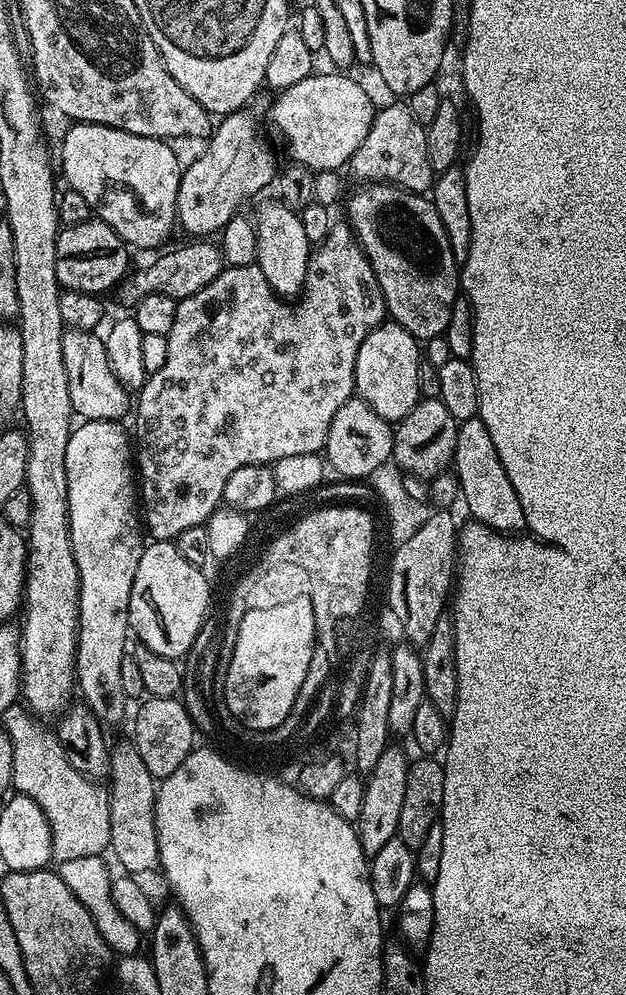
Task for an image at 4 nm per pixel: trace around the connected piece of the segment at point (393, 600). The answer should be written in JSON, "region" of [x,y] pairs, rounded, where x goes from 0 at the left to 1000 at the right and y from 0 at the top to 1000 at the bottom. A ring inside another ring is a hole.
{"region":[[[709,513],[692,514],[649,545],[631,548],[629,554],[633,556],[626,559],[626,568],[620,571],[620,607],[652,642],[647,644],[658,649],[676,649],[682,647],[687,637],[693,637],[700,621],[711,618],[712,608],[725,591],[725,576],[732,566],[732,526]]]}

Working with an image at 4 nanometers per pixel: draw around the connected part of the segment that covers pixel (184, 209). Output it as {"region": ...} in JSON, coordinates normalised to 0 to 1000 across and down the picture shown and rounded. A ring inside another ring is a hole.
{"region":[[[398,111],[371,113],[343,126],[337,137],[324,146],[326,154],[288,174],[281,196],[281,219],[307,239],[332,239],[350,234],[367,219],[401,197],[409,197],[428,184],[442,180],[441,157],[435,149],[409,132],[415,125]]]}

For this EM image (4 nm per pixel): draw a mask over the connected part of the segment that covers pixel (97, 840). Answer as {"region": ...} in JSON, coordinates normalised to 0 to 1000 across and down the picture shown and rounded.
{"region":[[[30,707],[18,708],[3,717],[3,724],[3,735],[22,750],[19,792],[34,800],[54,802],[54,806],[67,810],[67,818],[73,818],[83,839],[83,864],[97,866],[160,860],[176,848],[174,797],[165,791],[160,793],[155,785],[118,774],[102,760],[96,745],[78,733],[75,736],[67,729],[56,728],[64,726],[53,723]]]}

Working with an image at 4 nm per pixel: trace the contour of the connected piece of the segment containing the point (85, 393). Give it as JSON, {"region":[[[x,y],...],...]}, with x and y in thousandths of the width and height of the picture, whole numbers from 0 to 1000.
{"region":[[[107,331],[99,340],[99,364],[105,364],[105,384],[112,388],[112,404],[117,415],[139,422],[193,421],[196,414],[208,410],[206,391],[182,376],[169,360],[169,348],[152,333]]]}

